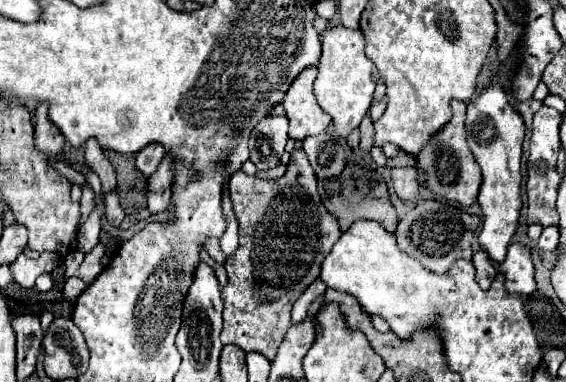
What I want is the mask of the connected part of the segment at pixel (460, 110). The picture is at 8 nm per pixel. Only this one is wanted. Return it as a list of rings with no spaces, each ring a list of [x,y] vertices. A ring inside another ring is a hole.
[[[452,101],[452,119],[440,129],[436,131],[434,139],[428,139],[428,143],[424,145],[424,151],[420,151],[420,155],[416,155],[416,165],[424,167],[424,173],[428,175],[426,179],[426,187],[444,197],[444,199],[452,199],[458,201],[462,205],[472,205],[476,201],[478,189],[480,189],[480,167],[472,155],[472,151],[466,145],[466,129],[464,129],[464,119],[466,119],[466,103],[464,101]]]

